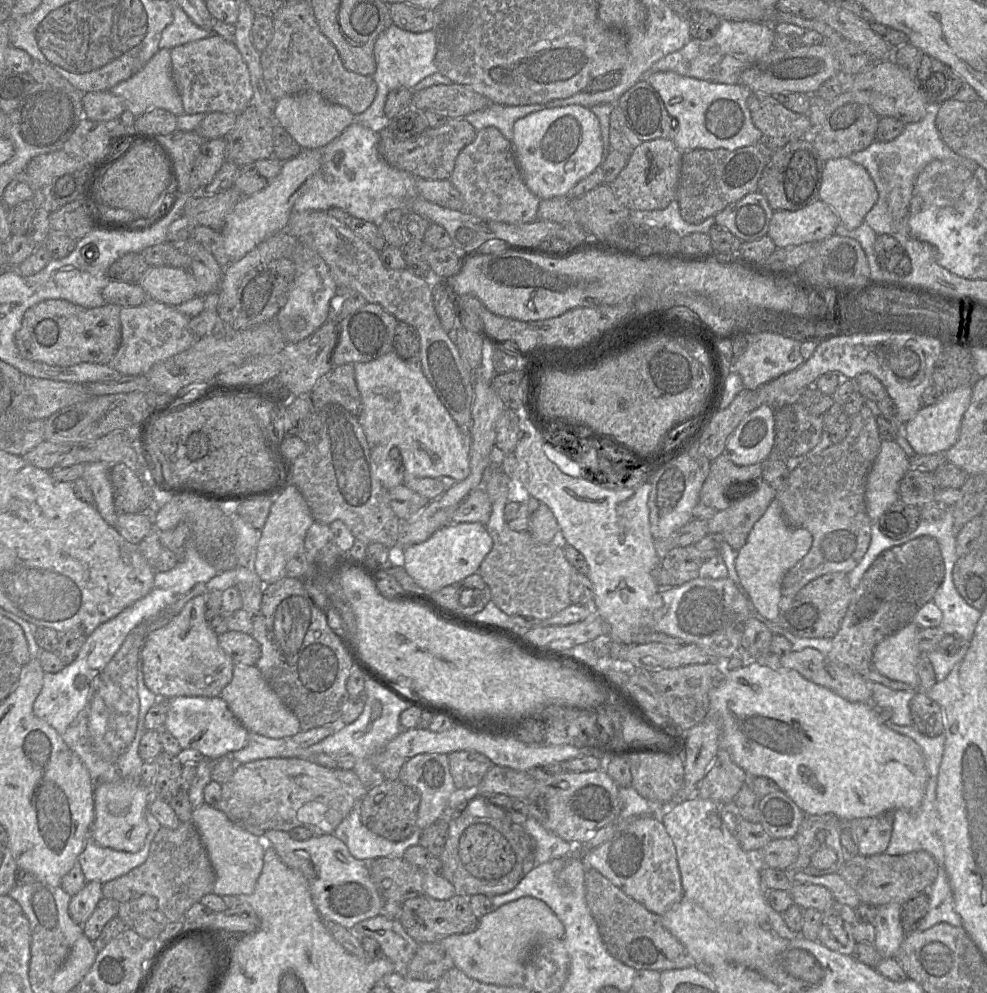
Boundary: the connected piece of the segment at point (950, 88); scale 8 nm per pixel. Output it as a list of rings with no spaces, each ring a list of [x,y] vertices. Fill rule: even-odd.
[[[922,55],[917,83],[930,107],[937,107],[959,91],[963,79],[941,61]]]

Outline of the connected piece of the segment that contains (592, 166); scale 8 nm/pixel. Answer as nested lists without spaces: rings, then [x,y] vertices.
[[[580,105],[545,109],[517,120],[511,143],[527,187],[540,199],[566,196],[576,183],[591,174],[603,161],[599,121],[589,108]]]

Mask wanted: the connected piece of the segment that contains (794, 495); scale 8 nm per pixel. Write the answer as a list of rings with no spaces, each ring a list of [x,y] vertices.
[[[864,403],[861,410],[851,416],[851,426],[844,440],[805,459],[790,471],[787,481],[777,491],[776,499],[786,522],[792,527],[807,529],[812,535],[807,554],[783,578],[780,614],[790,608],[796,594],[810,581],[829,573],[848,574],[865,555],[873,523],[866,510],[866,483],[881,443],[876,417]]]

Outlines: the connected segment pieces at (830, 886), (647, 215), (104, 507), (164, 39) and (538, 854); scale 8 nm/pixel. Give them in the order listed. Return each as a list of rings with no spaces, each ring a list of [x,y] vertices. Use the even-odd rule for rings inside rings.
[[[803,872],[791,873],[794,884],[814,884],[826,887],[833,895],[835,902],[857,908],[862,902],[857,892],[838,874],[811,876]]]
[[[676,199],[664,209],[650,211],[631,210],[628,216],[632,216],[632,219],[640,219],[651,226],[666,227],[677,233],[681,238],[695,232],[708,234],[710,228],[715,225],[714,216],[708,217],[697,224],[686,222],[680,215]]]
[[[103,462],[85,464],[82,478],[92,490],[94,506],[101,517],[108,525],[115,527],[117,512],[110,481],[110,465]]]
[[[174,5],[173,20],[162,31],[159,49],[171,49],[175,46],[206,38],[211,33],[210,29],[197,26],[179,6]]]
[[[529,817],[522,825],[535,845],[535,867],[566,856],[574,844],[545,830],[536,819]]]

